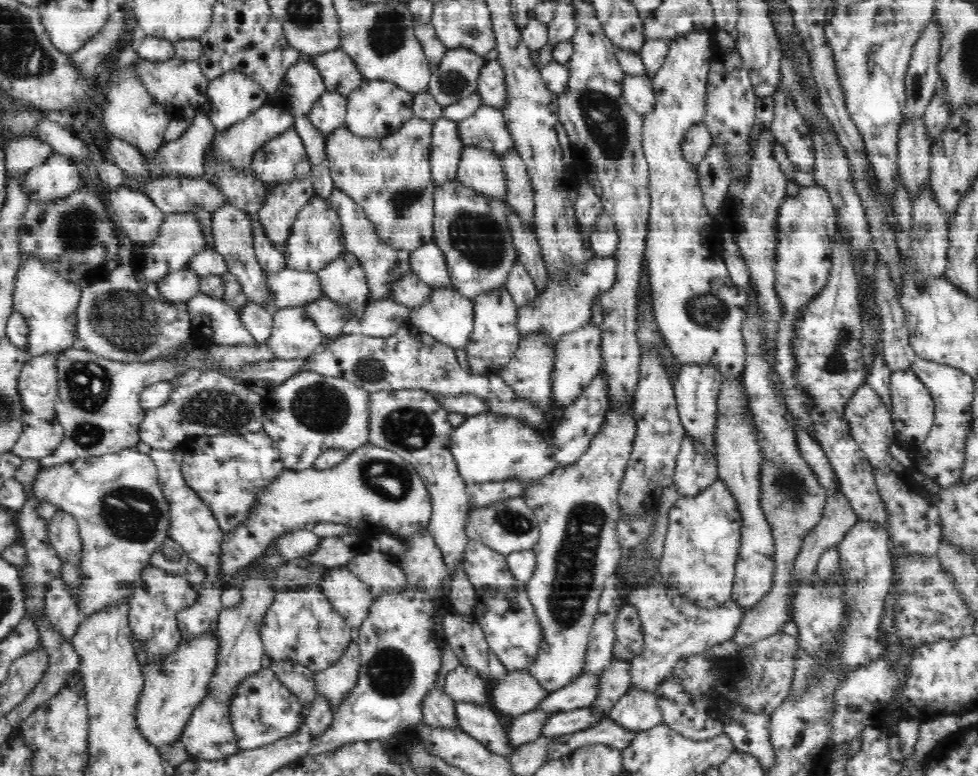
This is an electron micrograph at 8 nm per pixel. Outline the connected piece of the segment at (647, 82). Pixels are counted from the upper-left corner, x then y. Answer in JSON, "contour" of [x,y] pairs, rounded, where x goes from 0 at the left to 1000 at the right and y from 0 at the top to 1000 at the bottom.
{"contour":[[[640,97],[636,106],[636,122],[640,133],[656,149],[667,143],[670,137],[668,103],[661,97]]]}

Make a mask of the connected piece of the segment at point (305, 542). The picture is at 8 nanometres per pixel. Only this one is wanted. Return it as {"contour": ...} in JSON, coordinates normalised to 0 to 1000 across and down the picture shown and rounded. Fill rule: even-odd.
{"contour":[[[312,680],[284,693],[284,698],[281,698],[281,709],[292,726],[297,726],[302,719],[321,714],[327,698],[327,692],[321,688],[318,680]]]}

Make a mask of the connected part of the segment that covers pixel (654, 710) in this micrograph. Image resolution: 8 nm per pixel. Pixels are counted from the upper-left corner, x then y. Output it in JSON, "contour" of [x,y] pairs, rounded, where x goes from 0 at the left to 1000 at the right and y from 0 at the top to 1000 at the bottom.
{"contour":[[[643,887],[640,894],[636,894],[636,899],[628,907],[623,925],[642,941],[658,943],[678,933],[676,920],[669,893]]]}

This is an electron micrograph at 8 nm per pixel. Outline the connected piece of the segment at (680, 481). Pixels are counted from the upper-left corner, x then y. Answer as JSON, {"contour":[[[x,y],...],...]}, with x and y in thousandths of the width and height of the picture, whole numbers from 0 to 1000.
{"contour":[[[702,559],[697,564],[692,585],[689,625],[694,639],[712,639],[734,616],[732,586],[722,584],[719,575],[709,570]]]}

